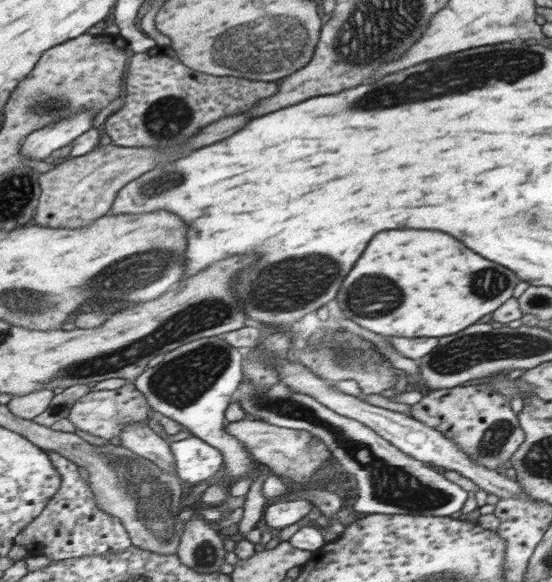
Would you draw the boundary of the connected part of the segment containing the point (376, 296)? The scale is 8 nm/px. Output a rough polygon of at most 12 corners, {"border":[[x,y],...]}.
{"border":[[447,233],[373,237],[343,317],[445,337],[511,300],[513,270]]}

